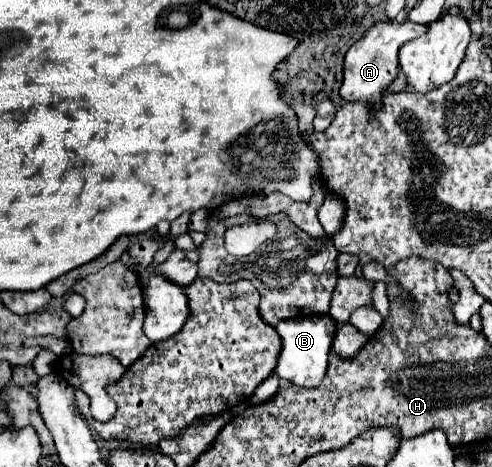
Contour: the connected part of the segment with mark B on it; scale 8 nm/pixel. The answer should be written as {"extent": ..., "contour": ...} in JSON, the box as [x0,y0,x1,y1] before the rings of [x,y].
{"extent":[275,315,337,389],"contour":[[[311,315],[311,317],[285,319],[277,323],[275,329],[283,341],[283,349],[281,349],[275,373],[283,381],[289,381],[299,387],[309,387],[309,389],[319,387],[327,373],[327,361],[329,361],[329,351],[333,345],[337,323],[329,315]]]}

